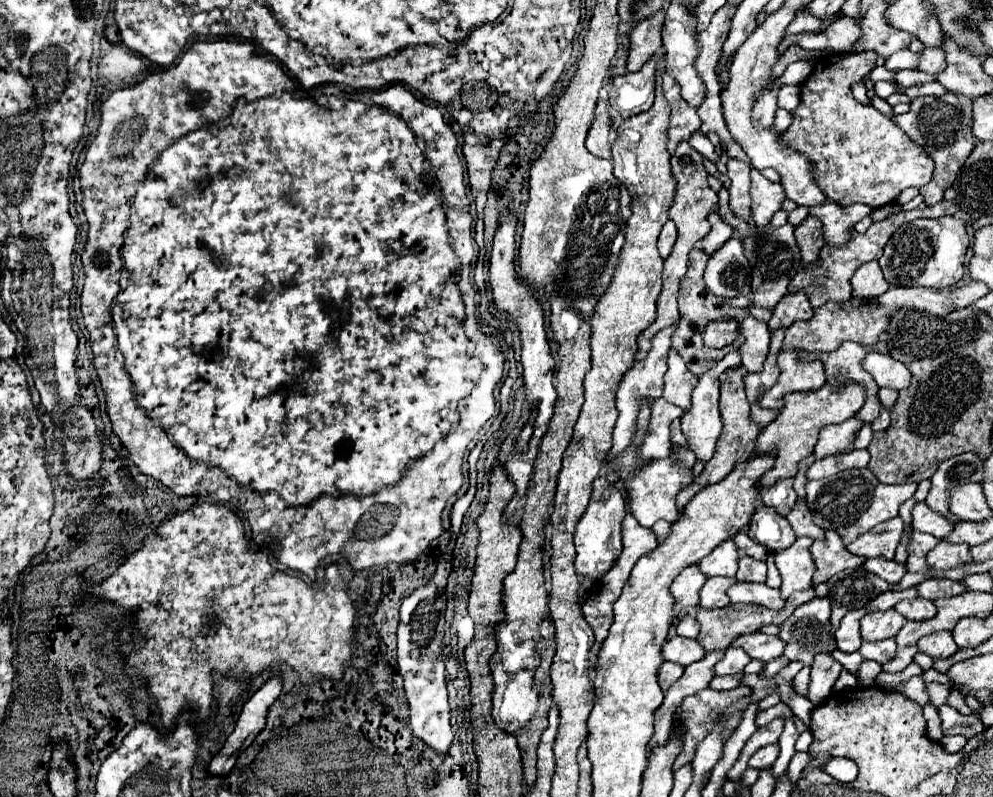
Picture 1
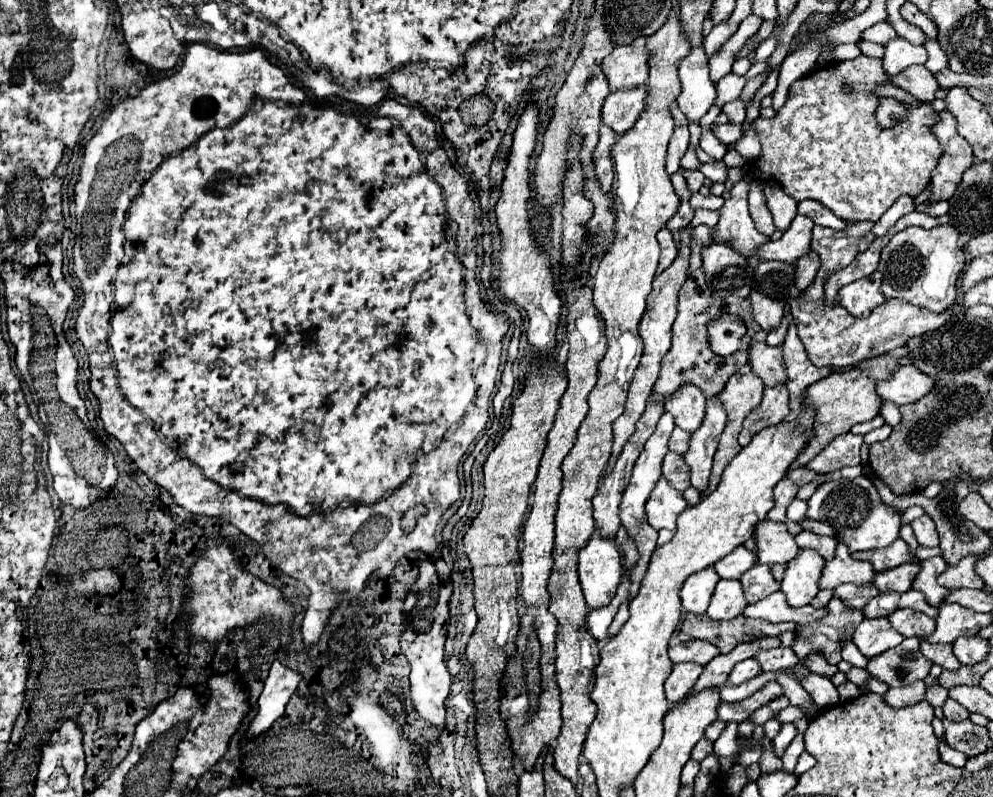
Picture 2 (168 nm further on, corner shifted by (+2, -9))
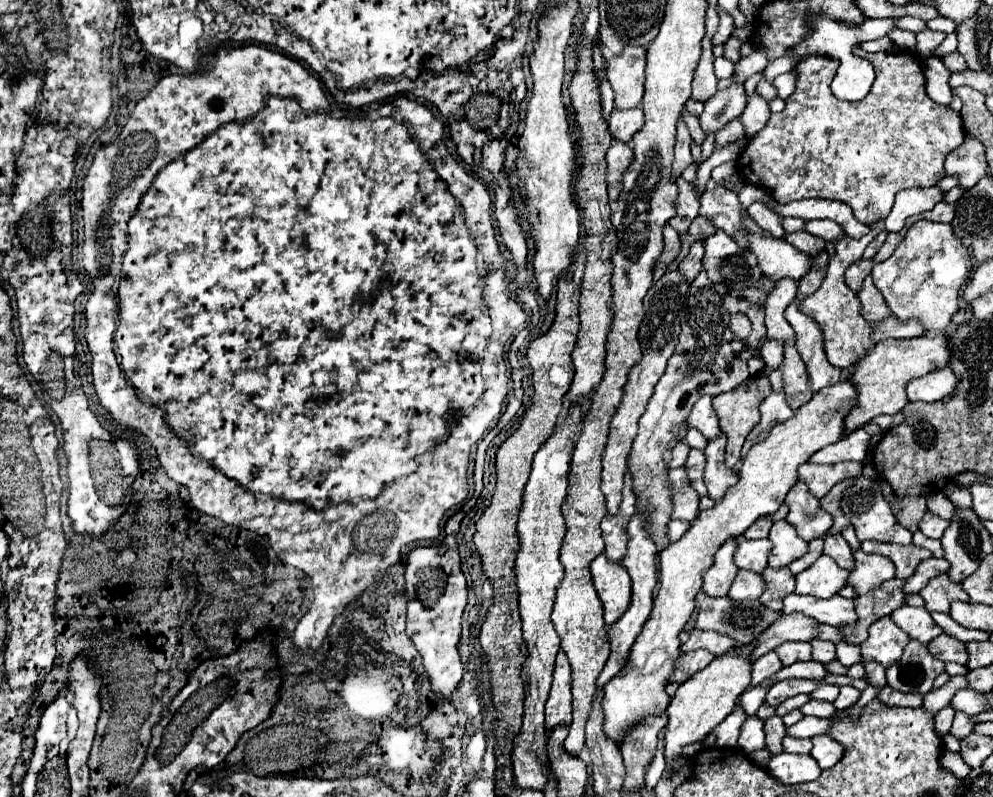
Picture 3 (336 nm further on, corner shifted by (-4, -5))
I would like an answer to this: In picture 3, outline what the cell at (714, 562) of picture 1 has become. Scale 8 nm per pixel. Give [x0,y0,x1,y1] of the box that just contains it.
[735,538,769,572]

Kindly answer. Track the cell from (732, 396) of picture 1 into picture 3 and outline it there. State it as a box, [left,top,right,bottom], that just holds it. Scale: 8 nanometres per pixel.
[713,376,771,470]

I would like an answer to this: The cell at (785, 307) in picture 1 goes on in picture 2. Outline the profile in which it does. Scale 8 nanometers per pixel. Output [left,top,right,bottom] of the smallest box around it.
[767,316,793,346]

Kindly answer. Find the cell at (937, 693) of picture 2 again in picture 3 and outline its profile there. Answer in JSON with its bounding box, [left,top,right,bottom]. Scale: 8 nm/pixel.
[935,705,955,736]

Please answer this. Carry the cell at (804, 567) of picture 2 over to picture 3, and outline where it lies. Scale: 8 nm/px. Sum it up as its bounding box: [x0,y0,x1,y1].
[795,554,849,598]

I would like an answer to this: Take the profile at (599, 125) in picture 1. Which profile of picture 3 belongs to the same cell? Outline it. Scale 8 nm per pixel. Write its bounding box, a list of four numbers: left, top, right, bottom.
[607,138,633,200]

